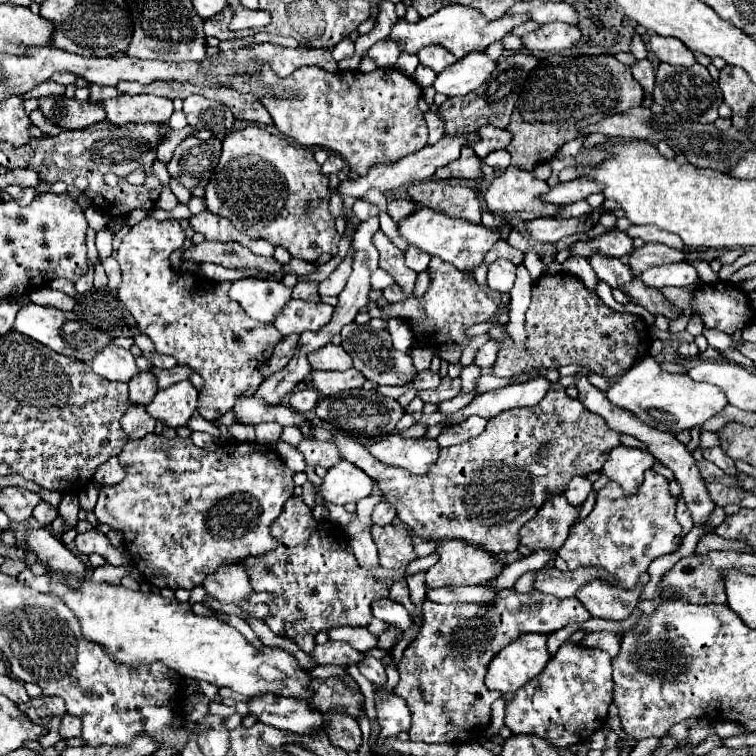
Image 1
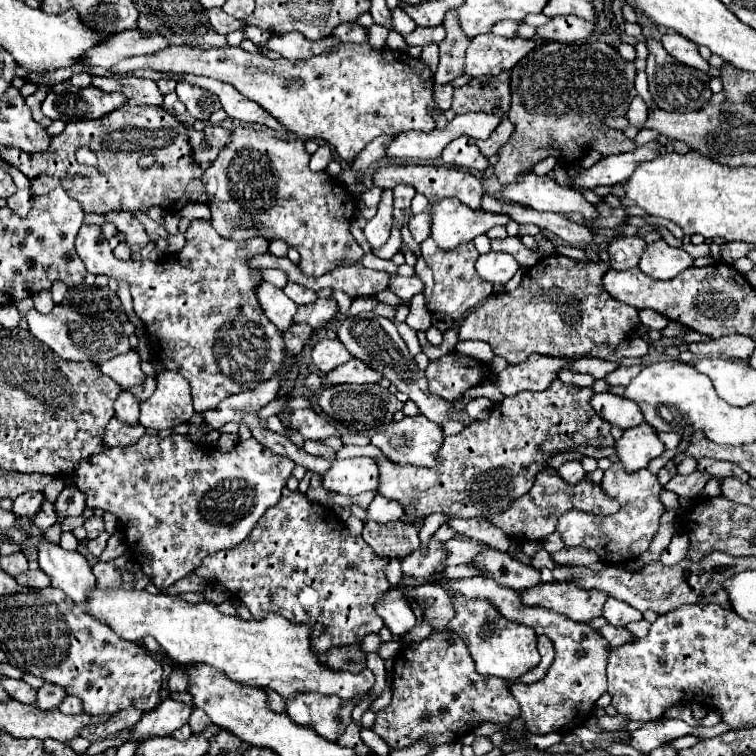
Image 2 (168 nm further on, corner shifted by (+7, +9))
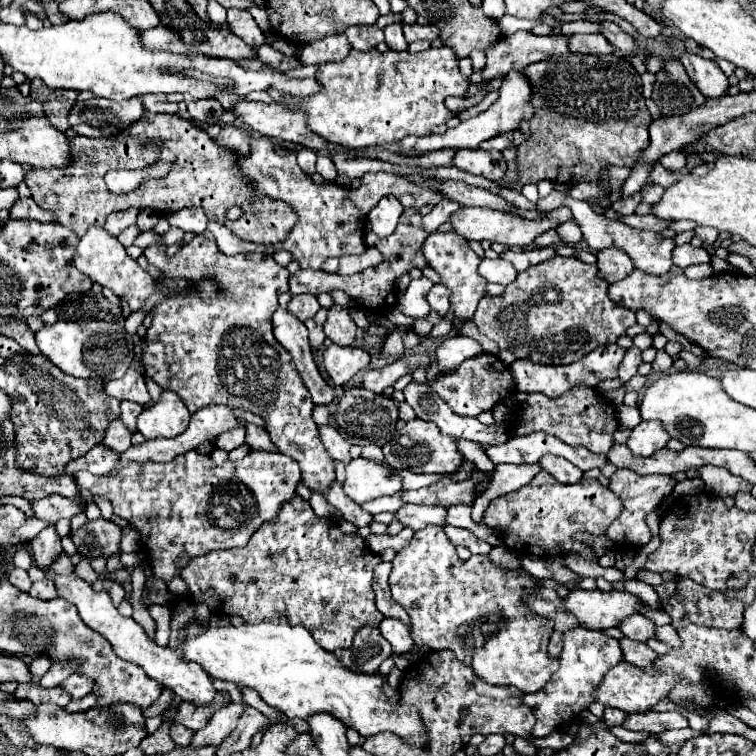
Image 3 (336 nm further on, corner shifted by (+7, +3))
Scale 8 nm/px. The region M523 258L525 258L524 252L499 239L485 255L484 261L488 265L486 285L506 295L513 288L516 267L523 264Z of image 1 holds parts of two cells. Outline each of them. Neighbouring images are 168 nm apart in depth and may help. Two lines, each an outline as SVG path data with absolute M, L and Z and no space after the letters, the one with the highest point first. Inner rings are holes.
M499 239L491 250L489 250L487 255L485 255L484 261L488 265L500 258L510 260L516 267L519 267L520 264L523 264L525 254L524 252L517 250L517 248L513 248L513 246L507 243L507 241Z
M500 258L488 264L486 285L496 292L506 295L513 288L516 266L510 260Z

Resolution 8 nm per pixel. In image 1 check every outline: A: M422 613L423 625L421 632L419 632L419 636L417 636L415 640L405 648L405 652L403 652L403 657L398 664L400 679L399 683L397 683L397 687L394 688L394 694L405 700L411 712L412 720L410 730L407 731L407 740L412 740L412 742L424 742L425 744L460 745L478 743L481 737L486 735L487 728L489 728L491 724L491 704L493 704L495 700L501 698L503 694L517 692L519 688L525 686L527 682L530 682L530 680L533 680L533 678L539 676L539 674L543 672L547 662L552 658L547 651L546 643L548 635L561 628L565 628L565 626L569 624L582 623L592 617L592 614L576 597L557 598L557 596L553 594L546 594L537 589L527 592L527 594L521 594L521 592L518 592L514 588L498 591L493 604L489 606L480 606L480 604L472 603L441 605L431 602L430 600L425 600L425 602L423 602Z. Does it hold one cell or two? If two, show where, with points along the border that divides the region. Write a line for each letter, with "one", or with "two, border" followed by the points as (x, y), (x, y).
A: two, border (547, 635), (536, 632), (521, 633), (487, 663), (484, 684), (502, 694)

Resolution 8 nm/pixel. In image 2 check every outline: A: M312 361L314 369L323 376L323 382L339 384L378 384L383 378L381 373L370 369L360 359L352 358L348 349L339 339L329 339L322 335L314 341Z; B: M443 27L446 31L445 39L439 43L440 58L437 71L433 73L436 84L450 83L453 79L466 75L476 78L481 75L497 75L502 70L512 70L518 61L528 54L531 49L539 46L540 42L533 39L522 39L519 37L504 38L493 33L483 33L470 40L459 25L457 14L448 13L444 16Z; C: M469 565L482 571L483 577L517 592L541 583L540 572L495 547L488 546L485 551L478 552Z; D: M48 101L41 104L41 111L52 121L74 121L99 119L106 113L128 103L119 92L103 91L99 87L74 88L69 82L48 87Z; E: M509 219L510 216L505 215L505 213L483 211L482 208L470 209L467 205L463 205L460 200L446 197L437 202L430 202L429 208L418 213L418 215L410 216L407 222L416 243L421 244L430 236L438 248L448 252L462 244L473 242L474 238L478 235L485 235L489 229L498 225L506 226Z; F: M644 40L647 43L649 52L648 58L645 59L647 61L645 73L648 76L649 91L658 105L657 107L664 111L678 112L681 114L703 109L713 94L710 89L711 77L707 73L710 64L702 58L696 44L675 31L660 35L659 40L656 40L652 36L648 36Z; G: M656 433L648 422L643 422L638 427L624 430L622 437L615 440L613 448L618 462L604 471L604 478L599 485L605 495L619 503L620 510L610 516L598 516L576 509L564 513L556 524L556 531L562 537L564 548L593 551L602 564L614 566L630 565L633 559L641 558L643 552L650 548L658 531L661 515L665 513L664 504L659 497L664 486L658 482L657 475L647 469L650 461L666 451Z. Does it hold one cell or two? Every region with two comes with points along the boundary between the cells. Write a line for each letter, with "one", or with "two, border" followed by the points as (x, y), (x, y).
A: two, border (353, 358), (337, 366), (322, 375)
B: two, border (470, 40), (464, 53), (463, 73)
C: one
D: one
E: two, border (429, 208), (430, 222), (430, 235)
F: two, border (659, 40), (659, 43), (671, 56), (687, 66), (699, 68), (706, 72)
G: two, border (618, 461), (627, 472), (634, 472), (642, 467), (646, 468)

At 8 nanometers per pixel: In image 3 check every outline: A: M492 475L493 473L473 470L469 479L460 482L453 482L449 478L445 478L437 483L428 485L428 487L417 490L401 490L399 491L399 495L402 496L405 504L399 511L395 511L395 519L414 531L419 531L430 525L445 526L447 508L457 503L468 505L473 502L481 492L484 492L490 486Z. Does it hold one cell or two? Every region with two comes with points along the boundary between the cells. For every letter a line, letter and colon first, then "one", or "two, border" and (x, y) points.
A: two, border (405, 504), (407, 502), (437, 504), (446, 508)

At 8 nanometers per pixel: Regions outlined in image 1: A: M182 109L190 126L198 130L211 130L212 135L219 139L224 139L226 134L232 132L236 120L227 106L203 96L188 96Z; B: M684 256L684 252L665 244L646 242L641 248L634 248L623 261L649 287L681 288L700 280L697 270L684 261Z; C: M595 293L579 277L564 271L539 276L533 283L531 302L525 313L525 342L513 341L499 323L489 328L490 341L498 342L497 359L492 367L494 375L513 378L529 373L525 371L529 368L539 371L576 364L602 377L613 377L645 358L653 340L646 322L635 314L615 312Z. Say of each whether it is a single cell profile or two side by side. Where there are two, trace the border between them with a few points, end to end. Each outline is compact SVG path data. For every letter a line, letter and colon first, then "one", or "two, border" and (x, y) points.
A: one
B: two, border (683, 261), (652, 265), (639, 276)
C: one

